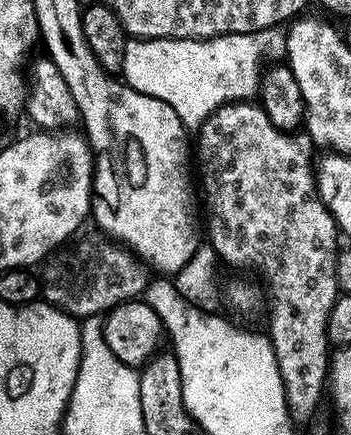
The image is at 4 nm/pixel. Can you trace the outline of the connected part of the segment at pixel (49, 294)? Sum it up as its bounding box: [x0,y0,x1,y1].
[40,235,151,320]

